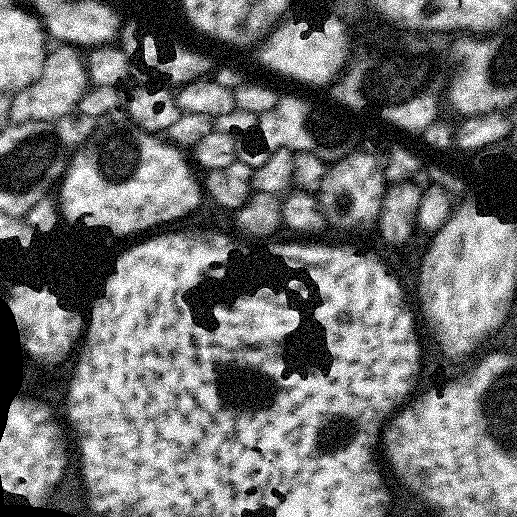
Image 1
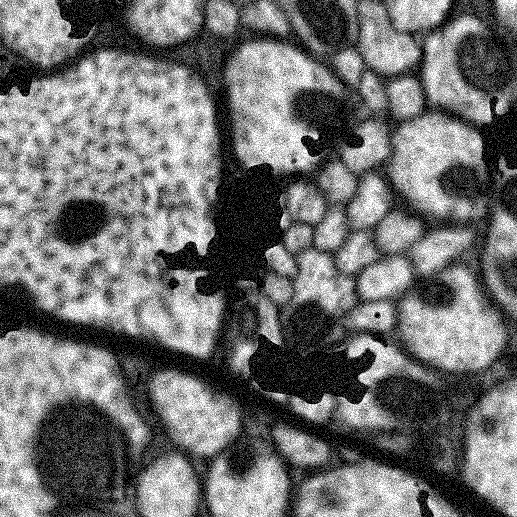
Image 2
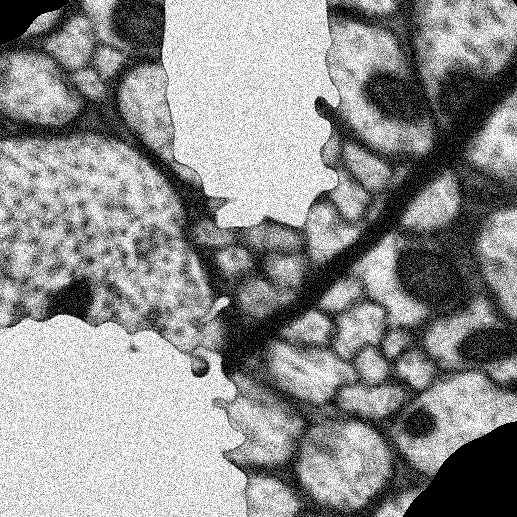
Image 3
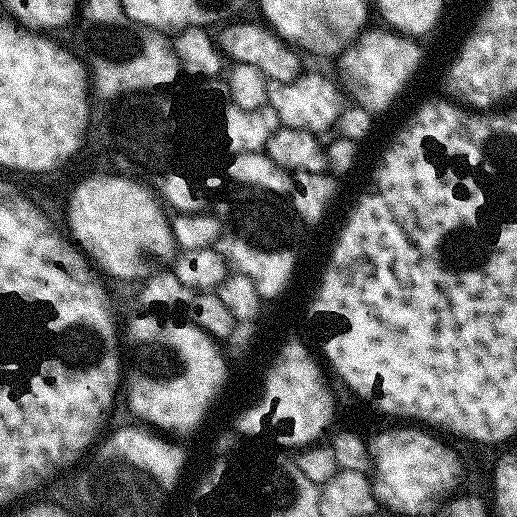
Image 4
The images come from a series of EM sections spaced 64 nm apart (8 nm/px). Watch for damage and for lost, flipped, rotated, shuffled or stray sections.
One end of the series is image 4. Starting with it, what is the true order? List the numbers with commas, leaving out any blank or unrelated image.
4, 3, 1, 2

